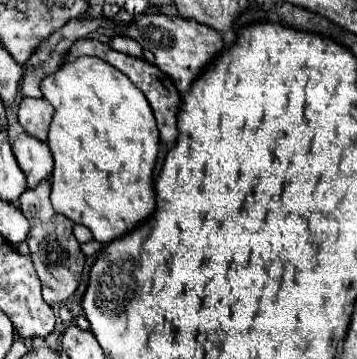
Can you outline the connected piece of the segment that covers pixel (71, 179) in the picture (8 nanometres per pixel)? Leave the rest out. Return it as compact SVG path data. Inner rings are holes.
M87 55L45 75L41 91L55 107L47 139L55 159L53 209L89 227L99 243L121 237L155 209L151 175L159 151L159 133L147 99L119 69Z

